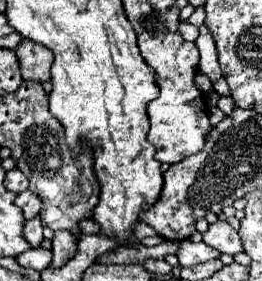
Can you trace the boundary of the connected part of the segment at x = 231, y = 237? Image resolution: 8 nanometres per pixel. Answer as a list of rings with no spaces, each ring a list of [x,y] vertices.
[[[216,221],[208,225],[208,231],[202,233],[202,241],[214,249],[218,249],[220,253],[228,253],[228,255],[236,255],[242,251],[242,243],[240,237],[236,233],[236,229],[232,229],[226,221]]]

